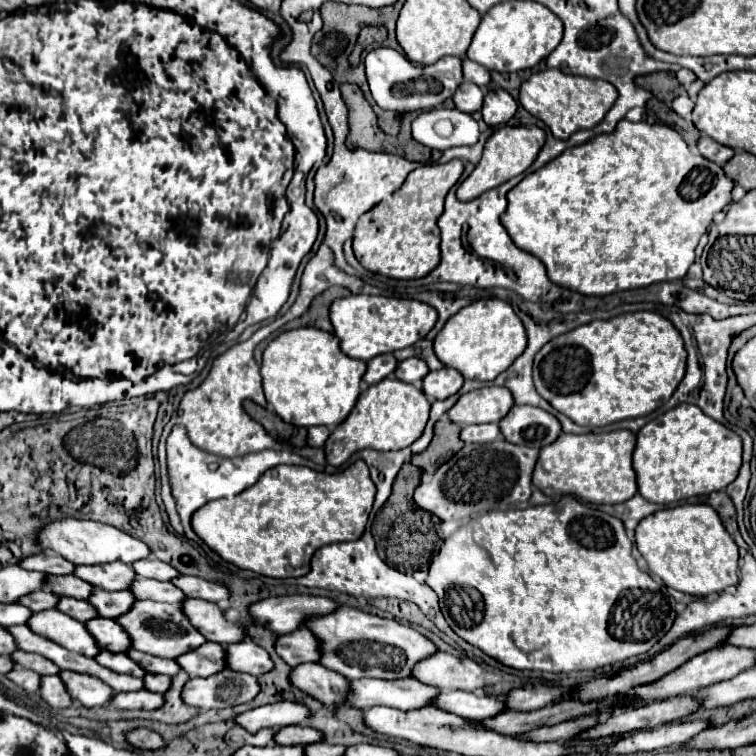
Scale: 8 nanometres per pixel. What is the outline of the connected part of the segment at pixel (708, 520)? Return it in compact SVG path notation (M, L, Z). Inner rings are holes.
M681 504L675 508L657 510L655 514L649 514L643 518L635 528L635 544L641 556L645 558L651 574L659 576L665 586L691 594L691 596L707 596L713 592L723 592L727 586L737 586L737 544L731 540L723 524L719 522L719 516L711 506L707 504Z

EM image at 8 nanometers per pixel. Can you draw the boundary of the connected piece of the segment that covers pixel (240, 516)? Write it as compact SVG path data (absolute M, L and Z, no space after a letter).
M363 460L353 462L341 472L325 474L315 472L305 466L275 466L267 470L251 488L243 490L233 498L213 500L201 506L191 516L191 528L195 534L223 560L235 564L243 570L253 570L255 574L269 578L293 578L305 576L309 572L311 556L325 544L357 540L367 524L371 506L375 498L375 484L369 478L369 468Z

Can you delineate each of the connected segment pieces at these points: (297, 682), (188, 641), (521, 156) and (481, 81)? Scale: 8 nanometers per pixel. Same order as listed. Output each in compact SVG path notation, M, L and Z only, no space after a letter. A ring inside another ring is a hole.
M313 662L291 668L289 680L305 694L331 706L343 704L343 694L347 692L347 680L343 676Z
M135 600L133 606L115 618L115 622L129 634L131 648L159 656L159 658L177 658L179 654L185 654L187 650L193 650L195 646L201 646L207 642L193 626L187 622L187 616L183 610L179 610L179 604L161 604L153 600Z
M501 126L501 128L497 128L489 136L489 140L485 142L483 156L481 156L479 164L475 166L475 170L459 184L457 198L463 200L463 202L473 200L479 194L483 194L491 188L497 188L499 184L503 184L503 182L511 180L513 176L525 172L533 164L533 160L539 154L543 144L545 144L545 132L537 126Z
M461 58L463 60L463 80L467 82L475 82L481 88L487 88L487 84L491 82L489 70L483 66L477 66L473 60L469 58Z

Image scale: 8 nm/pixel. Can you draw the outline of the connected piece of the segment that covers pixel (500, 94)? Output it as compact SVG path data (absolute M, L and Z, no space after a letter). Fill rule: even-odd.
M495 88L485 94L483 108L481 108L485 124L489 124L489 126L505 124L509 118L513 118L515 112L517 112L517 102L511 98L509 92Z

